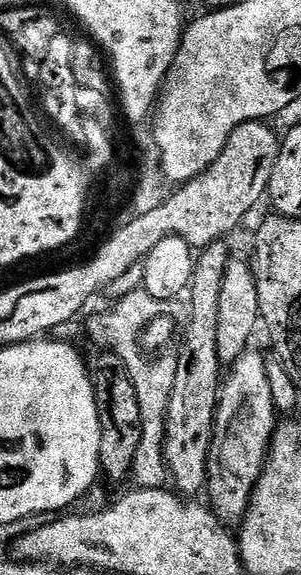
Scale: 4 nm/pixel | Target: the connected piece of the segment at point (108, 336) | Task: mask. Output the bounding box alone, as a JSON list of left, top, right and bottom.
[86,287,176,455]

